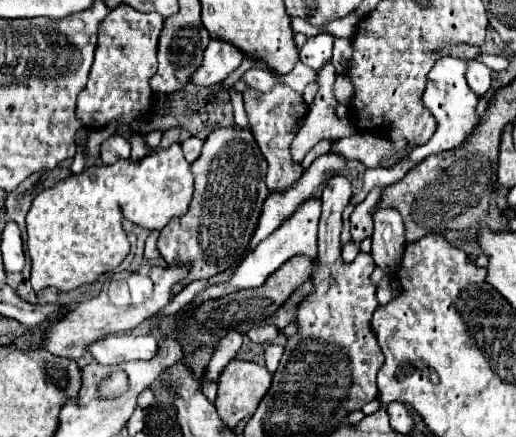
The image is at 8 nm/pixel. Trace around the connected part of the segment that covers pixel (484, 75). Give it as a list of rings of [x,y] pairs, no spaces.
[[[473,61],[467,69],[467,83],[471,85],[471,89],[477,95],[485,95],[491,87],[491,69],[487,65],[483,65],[481,61]]]

